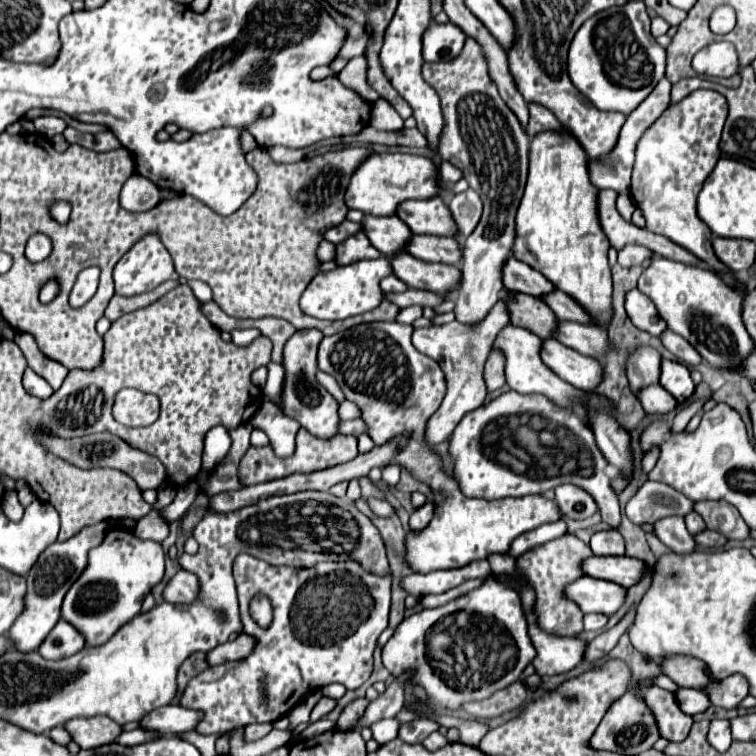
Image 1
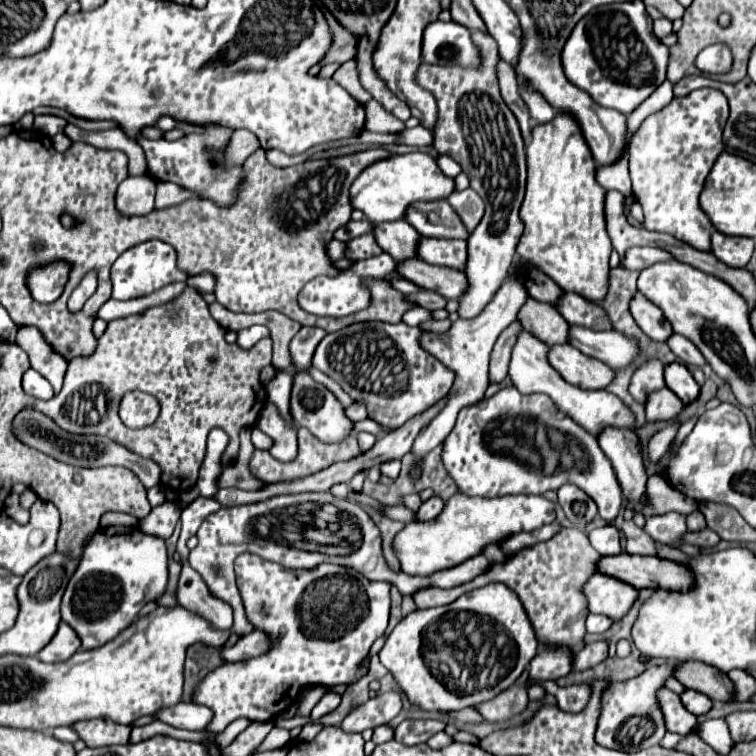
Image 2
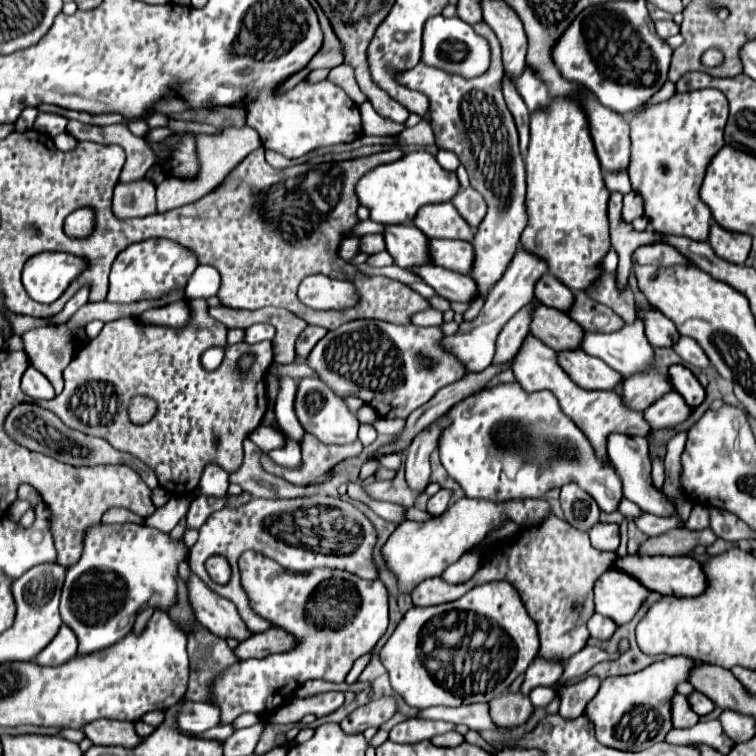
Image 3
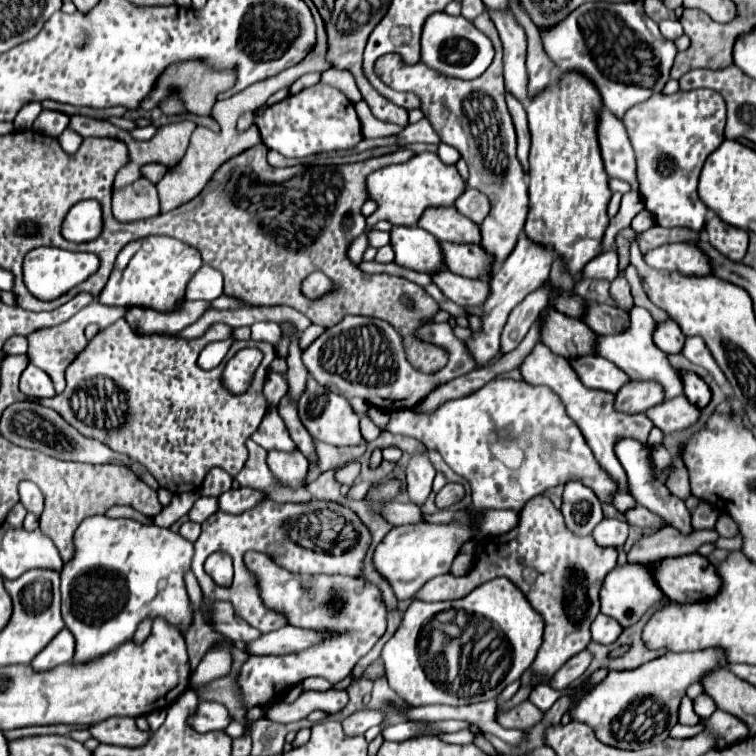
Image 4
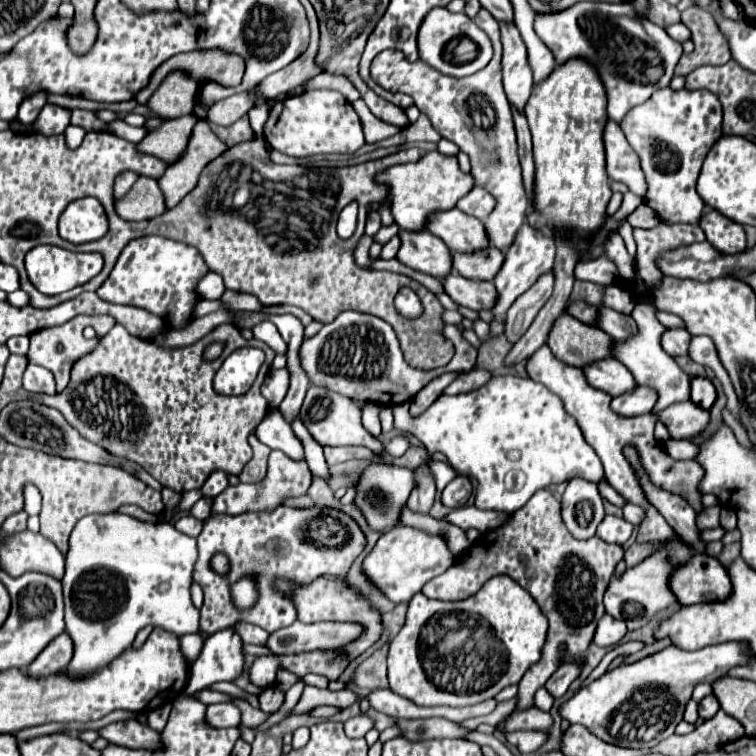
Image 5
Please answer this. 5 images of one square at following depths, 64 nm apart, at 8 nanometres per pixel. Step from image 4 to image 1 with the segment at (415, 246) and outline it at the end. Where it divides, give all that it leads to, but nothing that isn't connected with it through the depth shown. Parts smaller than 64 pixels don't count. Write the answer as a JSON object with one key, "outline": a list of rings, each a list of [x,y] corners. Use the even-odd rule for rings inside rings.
{"outline":[[[366,216],[364,232],[370,238],[372,246],[378,248],[388,258],[392,258],[398,252],[404,252],[406,242],[410,242],[410,238],[414,236],[412,230],[398,216],[390,216],[390,218]]]}

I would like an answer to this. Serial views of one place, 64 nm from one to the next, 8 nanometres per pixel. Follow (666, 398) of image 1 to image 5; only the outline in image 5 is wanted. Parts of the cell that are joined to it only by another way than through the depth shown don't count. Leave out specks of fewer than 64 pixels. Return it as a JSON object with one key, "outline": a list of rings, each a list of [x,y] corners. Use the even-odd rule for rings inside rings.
{"outline":[[[694,402],[668,406],[658,414],[658,418],[666,424],[672,438],[700,436],[710,424],[710,412],[694,406]]]}

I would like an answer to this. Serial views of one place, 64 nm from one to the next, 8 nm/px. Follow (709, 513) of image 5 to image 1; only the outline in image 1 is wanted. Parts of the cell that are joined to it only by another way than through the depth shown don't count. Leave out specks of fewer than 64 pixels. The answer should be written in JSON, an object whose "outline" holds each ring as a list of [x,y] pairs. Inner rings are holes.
{"outline":[[[690,512],[686,516],[686,526],[688,526],[690,534],[698,534],[698,532],[702,532],[706,528],[706,524],[704,524],[704,520],[702,520],[702,516],[698,512]]]}

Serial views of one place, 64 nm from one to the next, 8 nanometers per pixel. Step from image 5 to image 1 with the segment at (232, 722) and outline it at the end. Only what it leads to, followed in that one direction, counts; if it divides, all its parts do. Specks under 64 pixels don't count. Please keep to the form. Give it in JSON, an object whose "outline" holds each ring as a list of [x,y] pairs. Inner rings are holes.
{"outline":[[[180,704],[162,706],[158,710],[152,710],[146,718],[142,718],[142,726],[148,730],[158,730],[162,736],[174,734],[174,732],[192,732],[194,726],[202,722],[202,710],[190,710]]]}

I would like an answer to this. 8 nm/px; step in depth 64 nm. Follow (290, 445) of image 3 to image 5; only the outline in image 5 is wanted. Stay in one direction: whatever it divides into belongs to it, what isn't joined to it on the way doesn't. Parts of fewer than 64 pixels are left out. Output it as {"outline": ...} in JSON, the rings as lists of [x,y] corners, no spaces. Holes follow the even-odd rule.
{"outline":[[[270,452],[270,462],[268,462],[268,472],[262,482],[256,484],[238,484],[238,486],[228,486],[220,495],[213,499],[211,511],[213,514],[222,513],[238,515],[242,512],[254,512],[254,510],[274,510],[278,504],[282,504],[286,498],[294,496],[304,496],[308,486],[312,482],[312,474],[304,462],[294,462],[282,452]]]}

